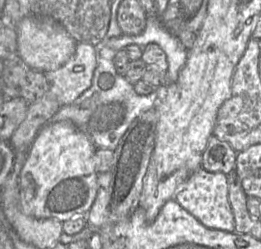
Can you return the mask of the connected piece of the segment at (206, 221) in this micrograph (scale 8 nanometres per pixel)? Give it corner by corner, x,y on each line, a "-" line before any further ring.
198,168
174,196
186,211
209,229
235,232
228,199
227,174

